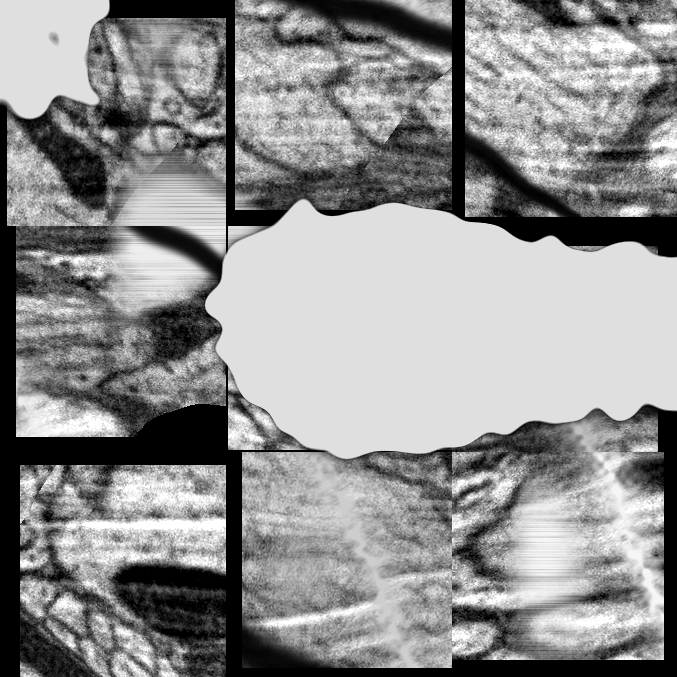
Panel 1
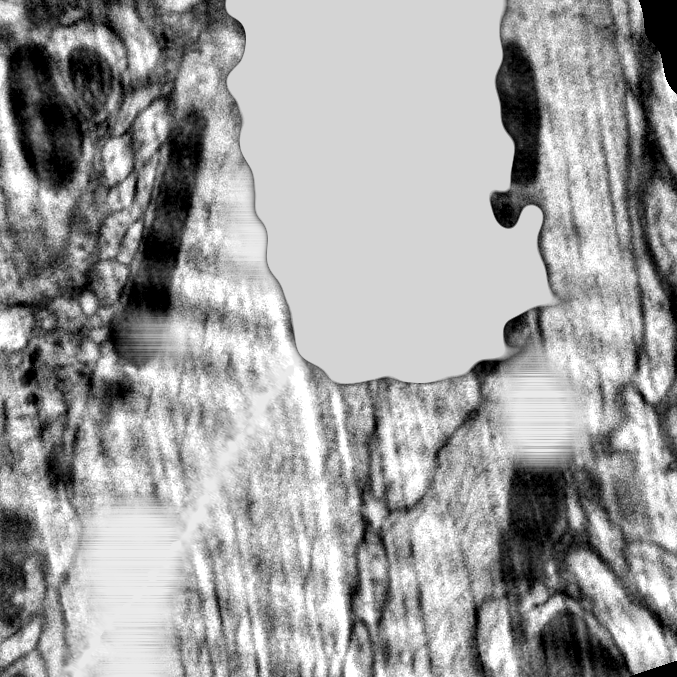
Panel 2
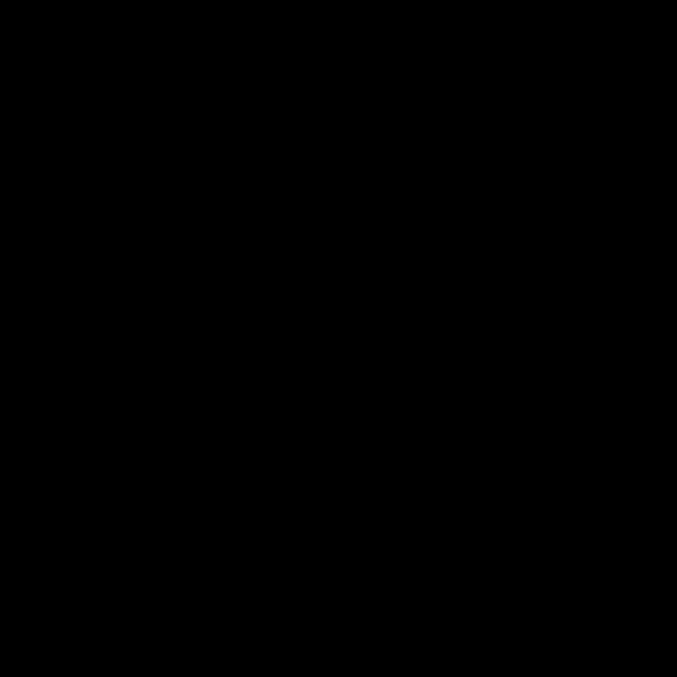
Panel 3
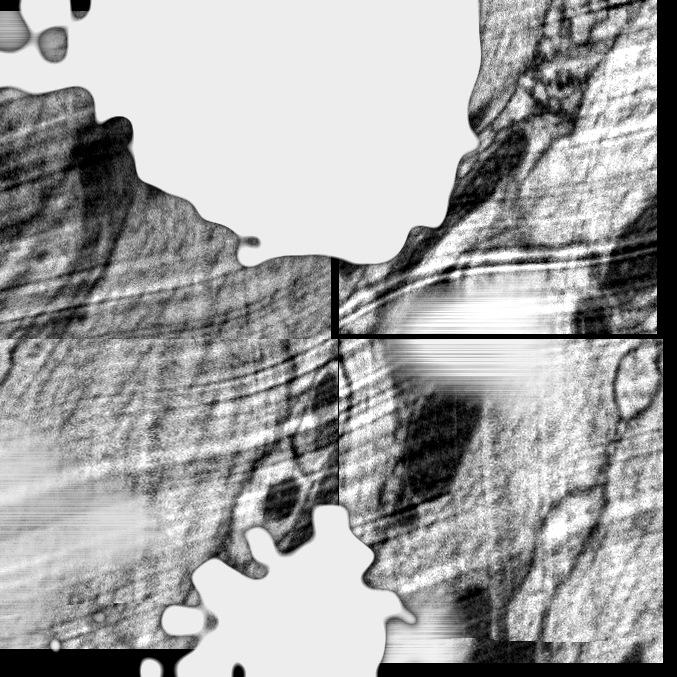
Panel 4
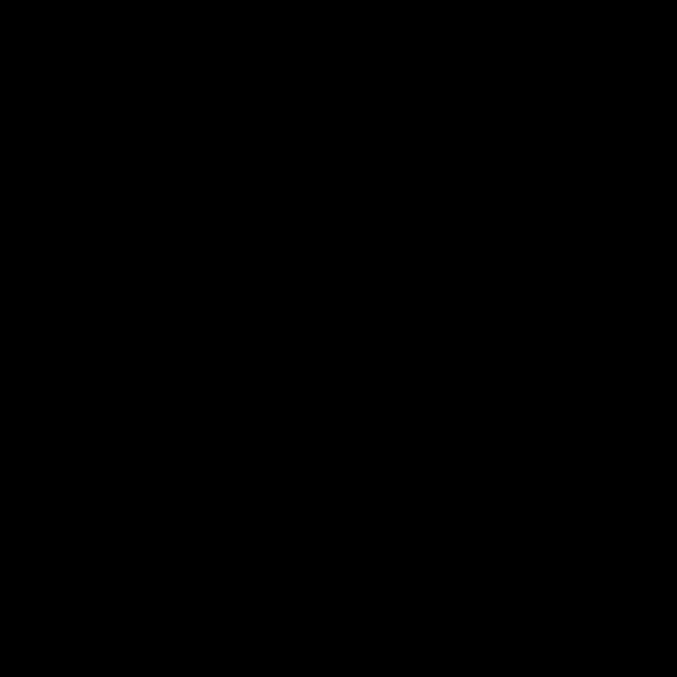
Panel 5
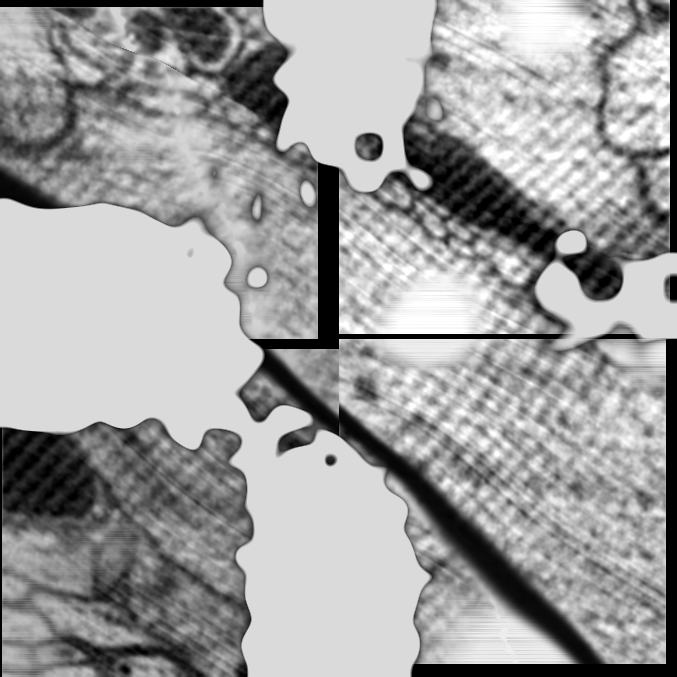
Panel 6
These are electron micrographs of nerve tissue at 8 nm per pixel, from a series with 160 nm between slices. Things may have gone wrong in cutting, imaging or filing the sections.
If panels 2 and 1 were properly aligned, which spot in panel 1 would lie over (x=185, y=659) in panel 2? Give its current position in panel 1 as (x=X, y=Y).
(x=279, y=597)

